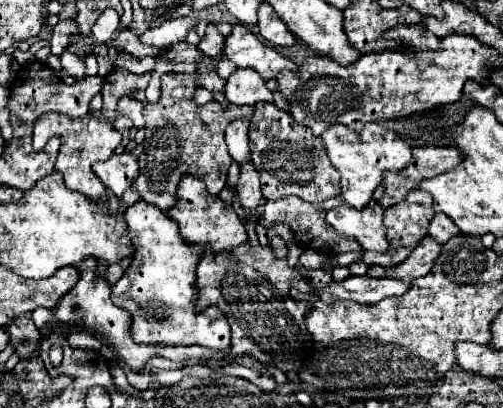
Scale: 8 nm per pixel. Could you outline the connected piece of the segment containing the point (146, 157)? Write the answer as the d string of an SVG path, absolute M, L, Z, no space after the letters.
M187 74L165 76L161 80L161 98L155 104L145 102L145 150L137 158L139 176L133 180L131 188L135 188L141 200L155 204L159 210L169 216L169 208L173 208L173 190L179 180L187 174L197 176L205 182L211 196L219 196L219 192L227 186L227 170L233 158L227 152L225 144L225 128L239 118L253 118L253 106L233 106L227 108L209 108L193 104L195 78Z

